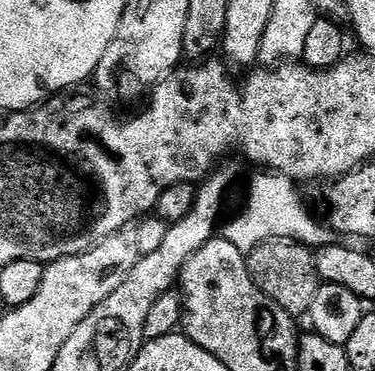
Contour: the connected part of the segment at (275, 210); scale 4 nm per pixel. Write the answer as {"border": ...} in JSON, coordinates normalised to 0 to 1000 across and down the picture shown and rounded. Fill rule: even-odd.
{"border":[[[685,464],[664,491],[664,536],[656,539],[643,580],[616,590],[611,601],[603,596],[587,612],[587,639],[616,647],[616,658],[627,658],[627,668],[637,668],[659,690],[691,658],[731,647],[797,652],[827,668],[880,660],[893,642],[891,623],[875,606],[856,601],[853,609],[835,590],[832,571],[813,558],[792,512],[800,512],[795,493],[779,480],[736,464]]]}

